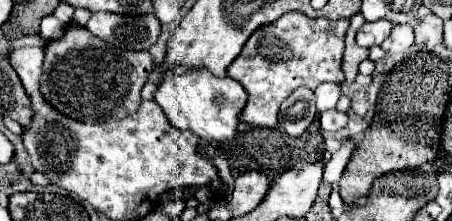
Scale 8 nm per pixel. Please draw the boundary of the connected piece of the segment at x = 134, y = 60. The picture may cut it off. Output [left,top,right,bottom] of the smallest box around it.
[40,23,154,123]

